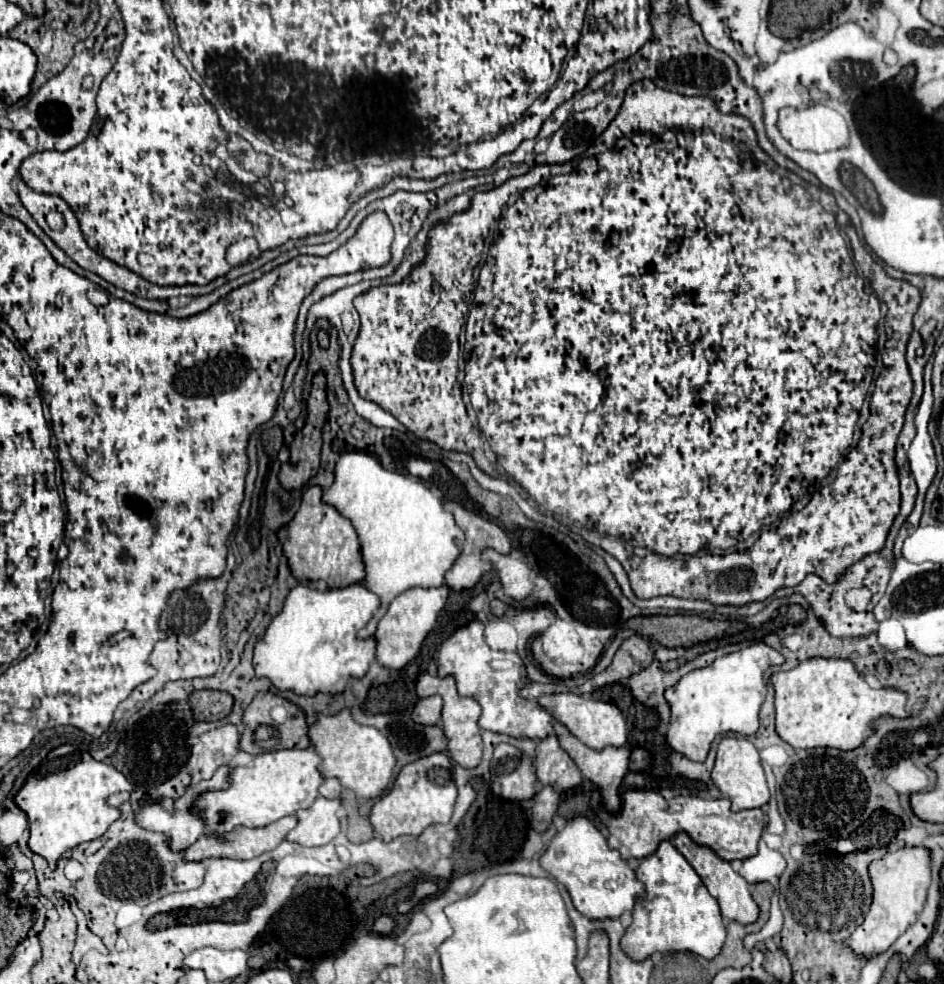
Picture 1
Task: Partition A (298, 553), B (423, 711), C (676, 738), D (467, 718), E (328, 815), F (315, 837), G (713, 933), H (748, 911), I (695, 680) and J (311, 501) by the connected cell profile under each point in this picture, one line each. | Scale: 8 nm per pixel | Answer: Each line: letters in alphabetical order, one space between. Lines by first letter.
A J
B
C I
D
E F
G
H

